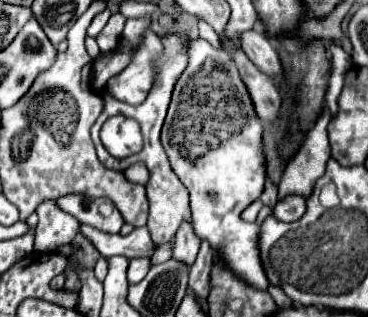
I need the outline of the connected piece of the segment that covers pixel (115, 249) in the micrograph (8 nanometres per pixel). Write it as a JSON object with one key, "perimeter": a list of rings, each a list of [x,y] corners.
{"perimeter":[[[80,225],[80,231],[94,243],[94,247],[104,255],[124,255],[124,257],[152,257],[156,245],[146,227],[134,229],[130,235],[106,235],[98,229]]]}

